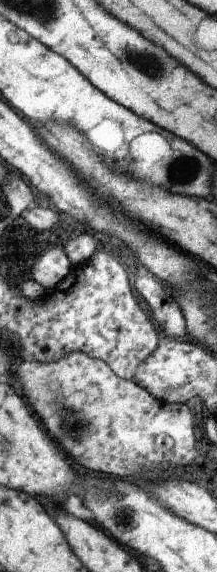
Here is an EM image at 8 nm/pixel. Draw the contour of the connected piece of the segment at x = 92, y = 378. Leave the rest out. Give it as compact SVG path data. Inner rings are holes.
M71 351L52 363L21 361L16 374L35 417L47 435L65 452L69 452L74 461L87 468L88 472L134 480L141 471L157 469L159 465L163 469L189 469L189 463L201 455L194 435L193 413L187 405L167 404L156 399L133 380L115 375L101 359L93 359L81 351Z

